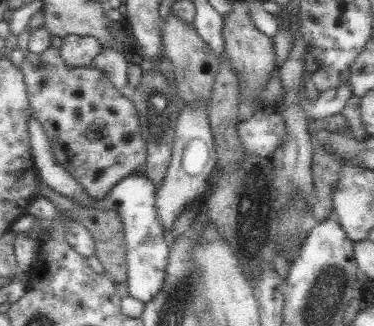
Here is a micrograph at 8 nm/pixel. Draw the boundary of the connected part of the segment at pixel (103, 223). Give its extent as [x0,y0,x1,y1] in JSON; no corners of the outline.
[38,180,127,283]

